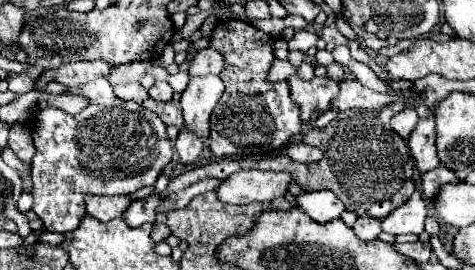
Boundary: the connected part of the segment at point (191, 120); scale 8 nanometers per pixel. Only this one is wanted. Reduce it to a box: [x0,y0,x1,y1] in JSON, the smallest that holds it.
[180,75,224,139]

